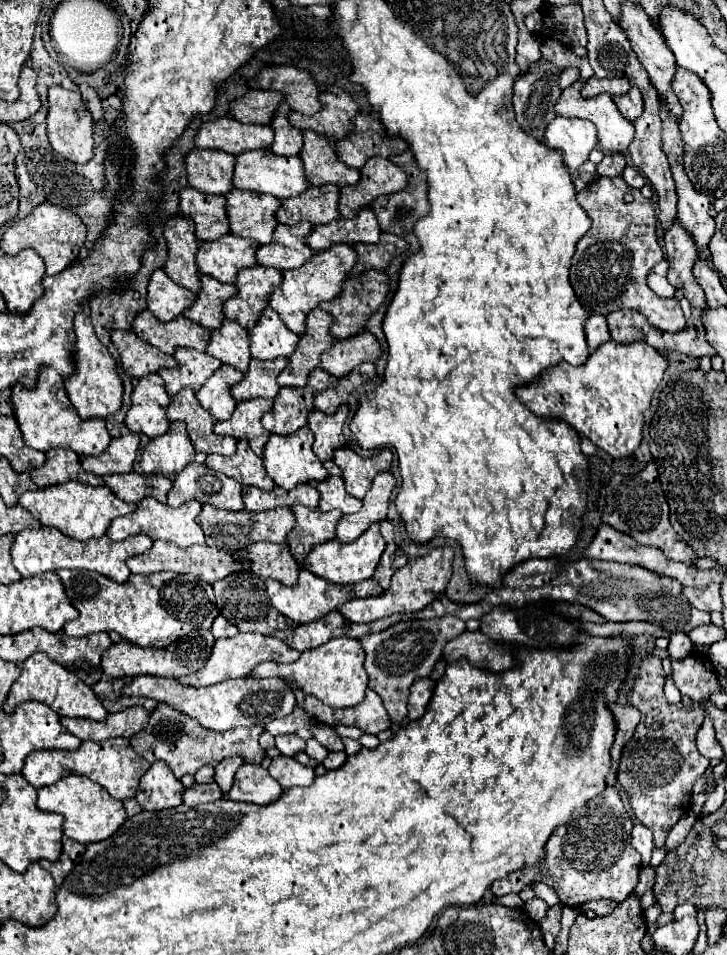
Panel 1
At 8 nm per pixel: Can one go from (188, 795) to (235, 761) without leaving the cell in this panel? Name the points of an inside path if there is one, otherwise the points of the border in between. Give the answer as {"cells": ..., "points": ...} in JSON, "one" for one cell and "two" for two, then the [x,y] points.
{"cells":"two","points":[[214,781],[223,789],[223,792],[226,795]]}

